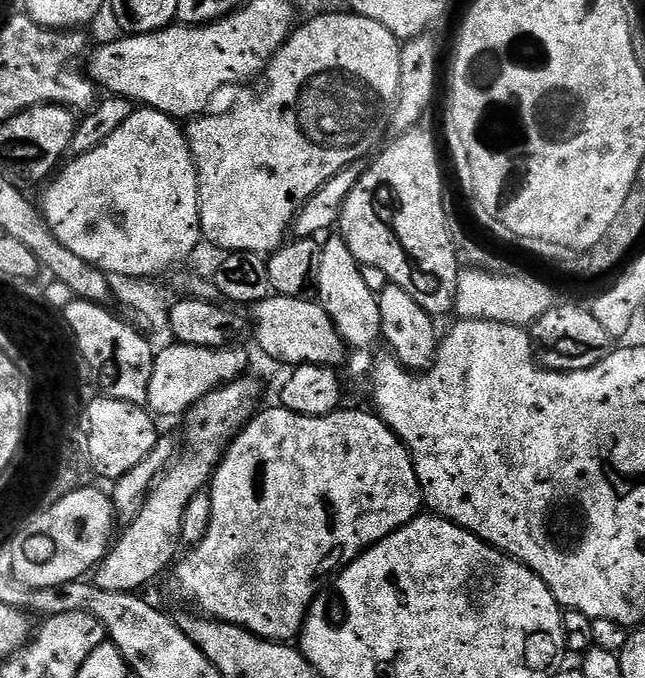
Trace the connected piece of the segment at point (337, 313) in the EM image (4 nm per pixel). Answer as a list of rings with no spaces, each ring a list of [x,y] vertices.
[[[332,234],[323,241],[322,266],[318,270],[314,292],[318,303],[324,307],[326,314],[330,314],[336,333],[349,349],[368,348],[382,336],[380,301],[377,293],[372,292],[370,286],[366,286],[366,278],[362,278],[360,273],[361,267],[354,254],[350,254],[350,246],[346,246],[343,236]]]

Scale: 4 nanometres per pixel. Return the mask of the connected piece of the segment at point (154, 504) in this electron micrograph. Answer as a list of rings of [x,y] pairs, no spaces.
[[[245,374],[229,384],[220,385],[188,409],[182,451],[156,477],[142,510],[127,521],[128,529],[115,537],[104,559],[94,569],[94,583],[102,590],[135,593],[143,584],[162,575],[168,563],[170,568],[177,559],[176,547],[182,544],[182,514],[186,514],[190,498],[209,487],[216,465],[224,459],[230,441],[249,419],[248,407],[260,396],[259,382],[251,380],[250,376]]]

